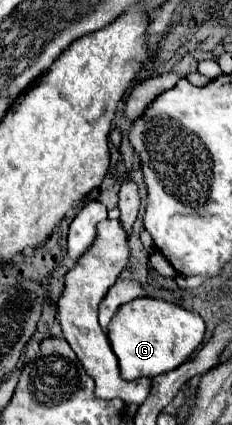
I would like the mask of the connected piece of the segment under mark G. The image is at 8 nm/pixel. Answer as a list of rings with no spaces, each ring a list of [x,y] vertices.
[[[135,298],[123,304],[107,330],[111,348],[119,358],[121,376],[125,380],[153,378],[163,372],[171,372],[189,360],[189,356],[201,344],[203,334],[205,322],[199,314],[157,298]]]

